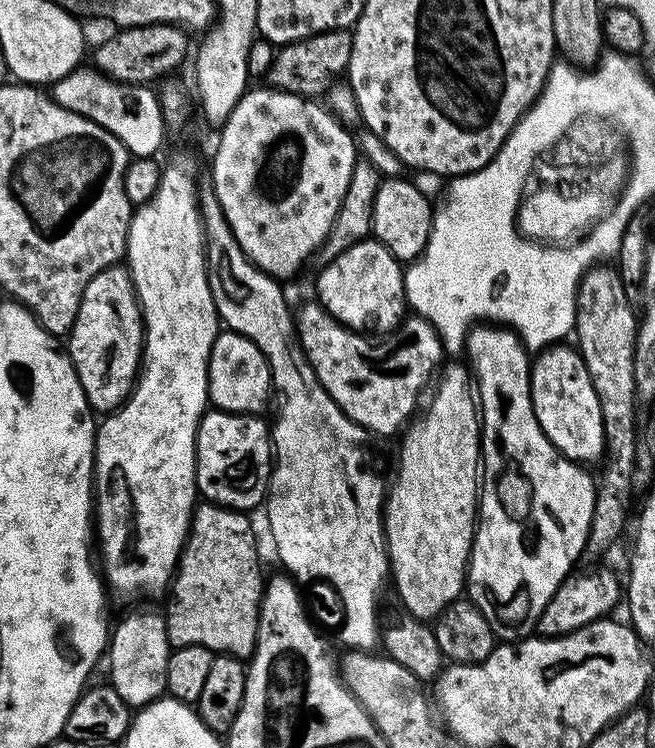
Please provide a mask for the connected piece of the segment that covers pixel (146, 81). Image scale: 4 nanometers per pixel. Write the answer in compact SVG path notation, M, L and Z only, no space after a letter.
M147 24L136 28L120 28L109 40L96 48L91 63L112 80L124 84L151 85L159 76L172 72L184 59L189 59L188 36L179 24Z

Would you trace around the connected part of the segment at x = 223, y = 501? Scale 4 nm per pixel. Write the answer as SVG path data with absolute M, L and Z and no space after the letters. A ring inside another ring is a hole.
M204 413L196 431L196 491L207 503L249 510L265 503L274 453L269 421L260 414Z

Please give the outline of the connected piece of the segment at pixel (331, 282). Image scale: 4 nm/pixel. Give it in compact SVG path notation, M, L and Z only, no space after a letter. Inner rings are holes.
M369 238L358 242L321 269L316 280L316 292L320 295L317 296L318 303L339 324L357 330L375 329L383 334L397 328L405 319L404 268L396 255L379 240Z

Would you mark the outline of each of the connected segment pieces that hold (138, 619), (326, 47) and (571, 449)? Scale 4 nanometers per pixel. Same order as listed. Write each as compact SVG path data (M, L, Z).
M134 612L113 629L106 654L110 660L110 686L134 710L159 699L166 690L166 666L171 644L168 642L167 619L160 613Z
M347 28L319 32L310 38L277 47L267 83L279 91L294 92L305 98L323 97L347 73L351 49L352 33Z
M550 344L531 361L526 395L532 400L538 426L542 426L546 438L550 438L567 460L588 466L591 460L598 459L600 455L603 457L606 452L602 406L598 406L598 394L594 394L594 382L590 382L586 362L569 344Z

